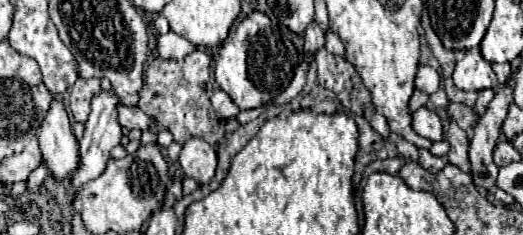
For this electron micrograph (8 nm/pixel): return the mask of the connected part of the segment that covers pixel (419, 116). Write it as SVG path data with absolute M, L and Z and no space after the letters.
M426 107L412 113L412 127L418 135L422 135L430 141L444 141L444 131L442 131L440 117Z

